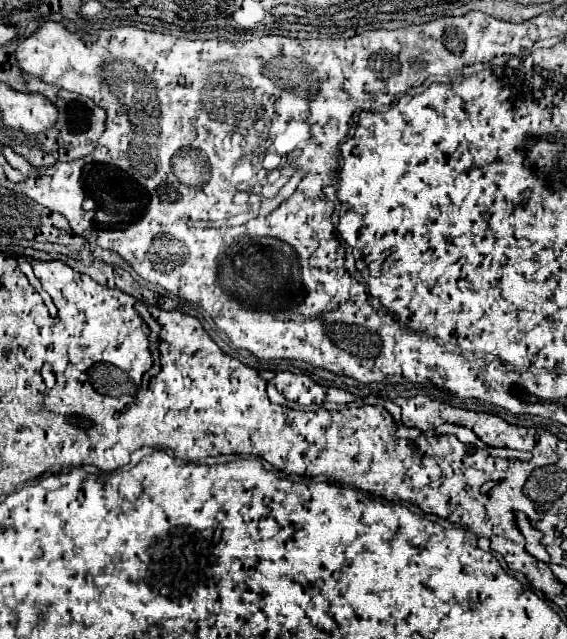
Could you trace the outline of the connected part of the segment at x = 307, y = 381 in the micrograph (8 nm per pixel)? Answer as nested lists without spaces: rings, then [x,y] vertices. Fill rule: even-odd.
[[[277,371],[269,384],[274,385],[287,400],[304,406],[321,405],[328,401],[345,404],[356,399],[353,394],[347,391],[334,387],[319,386],[305,374]]]

